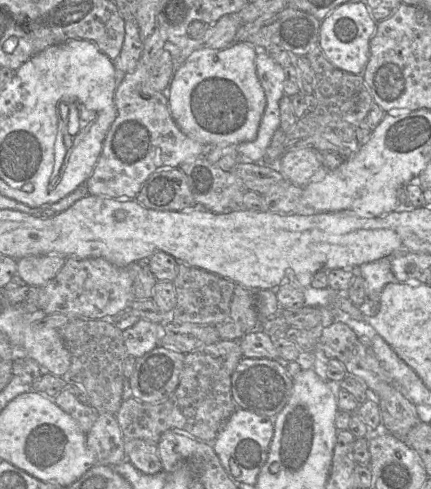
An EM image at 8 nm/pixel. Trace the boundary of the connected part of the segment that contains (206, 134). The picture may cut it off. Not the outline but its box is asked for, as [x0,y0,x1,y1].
[168,41,266,146]

